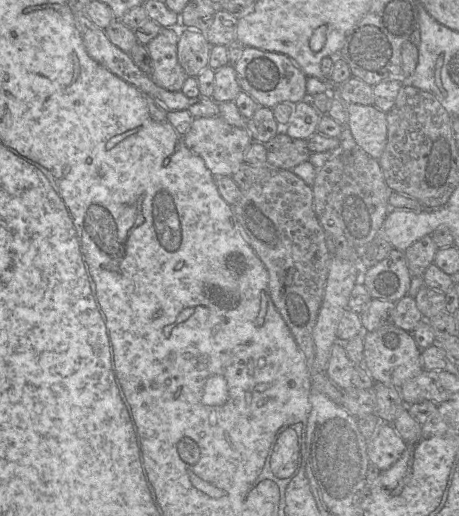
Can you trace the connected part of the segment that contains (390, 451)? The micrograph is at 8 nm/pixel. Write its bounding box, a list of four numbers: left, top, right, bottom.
[367,422,407,471]

